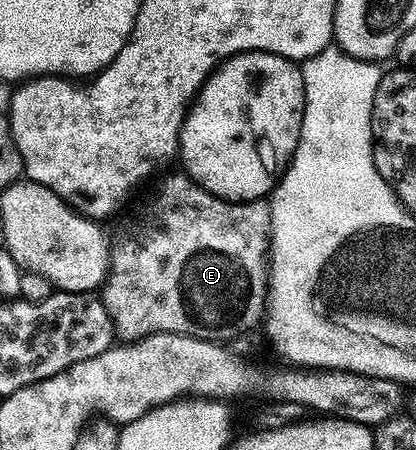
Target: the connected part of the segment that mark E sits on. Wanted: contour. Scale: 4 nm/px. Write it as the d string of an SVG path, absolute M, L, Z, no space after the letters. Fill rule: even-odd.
M178 171L167 177L159 185L159 190L152 197L143 201L143 206L132 215L119 238L109 245L110 264L106 280L101 286L101 300L109 311L111 322L115 325L116 338L127 343L134 343L151 333L184 333L197 339L231 343L238 333L251 329L262 322L265 317L265 286L269 281L269 234L271 231L271 206L266 200L256 201L222 201L205 191L197 182L192 181L186 172Z

